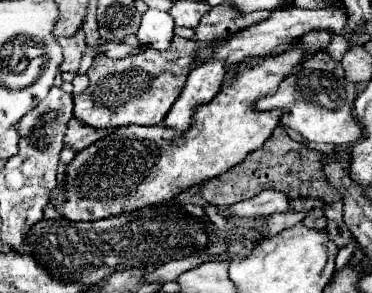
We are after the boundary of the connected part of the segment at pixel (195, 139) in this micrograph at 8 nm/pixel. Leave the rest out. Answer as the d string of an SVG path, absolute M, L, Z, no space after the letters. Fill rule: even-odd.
M330 32L304 34L296 48L276 58L246 58L238 68L240 72L230 82L222 84L222 90L214 100L194 110L192 124L182 134L164 124L122 126L92 146L76 152L74 160L66 166L66 198L56 206L56 212L72 222L102 220L168 202L180 192L228 172L252 150L260 148L280 122L282 110L254 112L252 102L262 94L276 92L282 78L288 76L308 52L326 48L330 38Z

